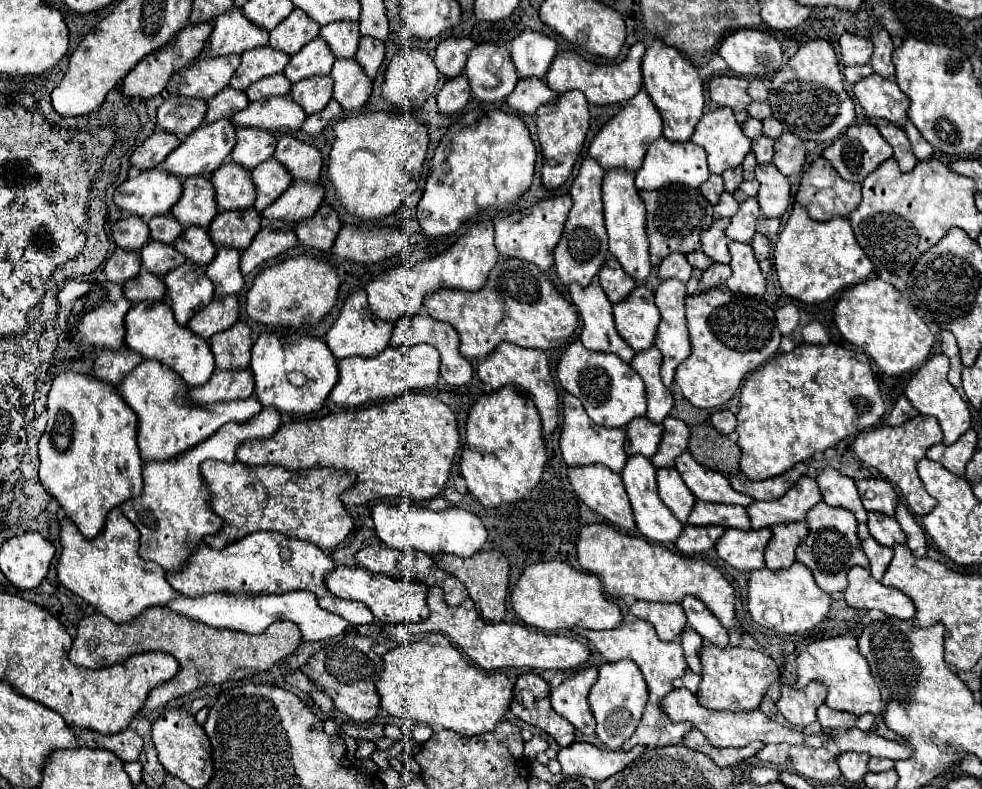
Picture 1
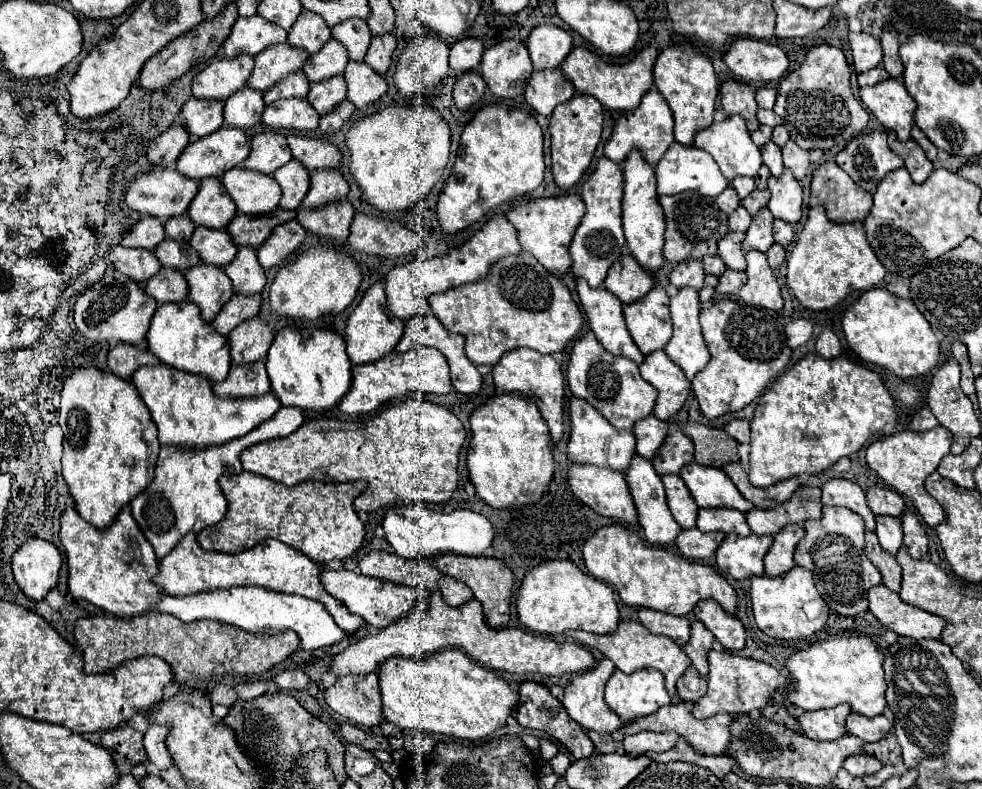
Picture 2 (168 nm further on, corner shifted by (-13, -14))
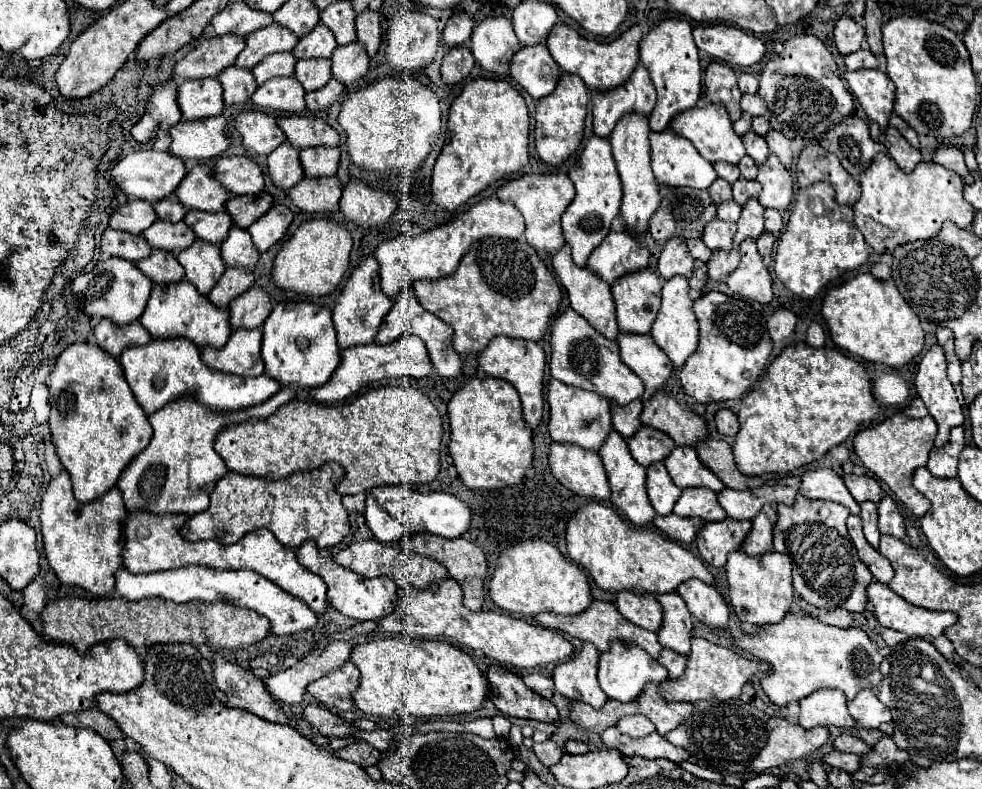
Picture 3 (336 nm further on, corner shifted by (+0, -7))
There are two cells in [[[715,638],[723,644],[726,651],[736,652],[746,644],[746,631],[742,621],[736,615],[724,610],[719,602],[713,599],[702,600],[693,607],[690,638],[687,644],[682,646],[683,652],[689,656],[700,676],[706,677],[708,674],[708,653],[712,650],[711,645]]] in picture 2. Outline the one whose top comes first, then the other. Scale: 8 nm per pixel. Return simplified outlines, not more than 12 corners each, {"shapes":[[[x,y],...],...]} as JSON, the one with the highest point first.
{"shapes":[[[710,599],[695,604],[700,620],[726,651],[746,644],[736,615]],[[691,618],[690,638],[682,646],[700,676],[708,674],[708,653],[715,638]]]}

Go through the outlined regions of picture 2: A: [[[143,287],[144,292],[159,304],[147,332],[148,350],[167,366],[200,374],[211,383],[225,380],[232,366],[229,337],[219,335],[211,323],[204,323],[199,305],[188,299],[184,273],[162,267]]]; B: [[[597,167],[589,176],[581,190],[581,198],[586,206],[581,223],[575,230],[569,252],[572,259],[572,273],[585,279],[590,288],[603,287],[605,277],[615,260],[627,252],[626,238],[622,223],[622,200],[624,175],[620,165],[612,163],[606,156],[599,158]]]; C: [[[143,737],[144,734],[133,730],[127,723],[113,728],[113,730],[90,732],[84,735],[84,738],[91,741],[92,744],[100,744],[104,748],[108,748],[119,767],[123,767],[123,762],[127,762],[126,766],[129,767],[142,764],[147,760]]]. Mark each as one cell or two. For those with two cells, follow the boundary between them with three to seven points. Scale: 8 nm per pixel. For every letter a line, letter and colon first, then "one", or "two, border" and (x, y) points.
A: two, border (187, 299), (178, 302), (161, 302), (159, 304)
B: one
C: one

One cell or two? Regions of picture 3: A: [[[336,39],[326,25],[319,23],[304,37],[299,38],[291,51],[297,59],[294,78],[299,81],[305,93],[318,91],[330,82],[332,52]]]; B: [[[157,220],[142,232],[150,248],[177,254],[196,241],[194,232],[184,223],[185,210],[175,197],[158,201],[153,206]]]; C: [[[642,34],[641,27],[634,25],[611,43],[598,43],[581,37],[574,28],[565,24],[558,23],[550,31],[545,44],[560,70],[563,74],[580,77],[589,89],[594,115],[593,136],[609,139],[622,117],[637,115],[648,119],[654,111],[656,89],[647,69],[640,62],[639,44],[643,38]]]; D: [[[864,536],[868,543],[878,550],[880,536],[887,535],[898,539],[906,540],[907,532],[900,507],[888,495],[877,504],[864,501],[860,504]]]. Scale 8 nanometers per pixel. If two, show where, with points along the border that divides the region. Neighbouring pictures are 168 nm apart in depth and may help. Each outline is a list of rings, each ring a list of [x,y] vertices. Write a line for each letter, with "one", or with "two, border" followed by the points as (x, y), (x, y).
A: two, border (329, 58), (313, 59), (297, 60)
B: two, border (157, 219), (160, 218), (172, 222), (183, 220)
C: two, border (639, 61), (630, 77), (619, 87), (613, 88), (610, 91), (593, 91), (590, 93)
D: two, border (877, 504), (877, 529), (881, 534)

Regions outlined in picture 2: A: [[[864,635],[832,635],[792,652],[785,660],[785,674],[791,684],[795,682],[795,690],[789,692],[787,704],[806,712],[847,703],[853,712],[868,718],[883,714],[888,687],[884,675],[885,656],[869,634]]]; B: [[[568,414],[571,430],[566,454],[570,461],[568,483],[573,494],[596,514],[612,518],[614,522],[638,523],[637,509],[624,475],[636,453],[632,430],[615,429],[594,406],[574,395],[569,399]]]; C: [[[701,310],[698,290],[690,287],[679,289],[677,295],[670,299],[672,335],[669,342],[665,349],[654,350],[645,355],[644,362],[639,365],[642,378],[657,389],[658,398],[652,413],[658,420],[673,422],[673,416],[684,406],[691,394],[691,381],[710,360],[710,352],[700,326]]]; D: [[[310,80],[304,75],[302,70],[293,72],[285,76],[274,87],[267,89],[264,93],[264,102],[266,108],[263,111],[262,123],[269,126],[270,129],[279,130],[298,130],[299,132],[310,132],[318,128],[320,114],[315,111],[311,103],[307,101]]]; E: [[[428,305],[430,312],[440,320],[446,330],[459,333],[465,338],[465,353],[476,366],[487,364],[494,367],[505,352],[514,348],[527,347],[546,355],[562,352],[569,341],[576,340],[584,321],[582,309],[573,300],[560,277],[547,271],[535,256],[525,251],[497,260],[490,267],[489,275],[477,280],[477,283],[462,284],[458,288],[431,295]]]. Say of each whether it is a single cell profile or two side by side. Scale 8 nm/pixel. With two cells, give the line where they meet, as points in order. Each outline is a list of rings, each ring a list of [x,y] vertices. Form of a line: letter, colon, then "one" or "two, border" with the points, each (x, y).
A: one
B: two, border (570, 463), (608, 467), (623, 473)
C: two, border (664, 349), (664, 353), (680, 368), (690, 381)
D: two, border (305, 97), (276, 99), (266, 105)
E: one

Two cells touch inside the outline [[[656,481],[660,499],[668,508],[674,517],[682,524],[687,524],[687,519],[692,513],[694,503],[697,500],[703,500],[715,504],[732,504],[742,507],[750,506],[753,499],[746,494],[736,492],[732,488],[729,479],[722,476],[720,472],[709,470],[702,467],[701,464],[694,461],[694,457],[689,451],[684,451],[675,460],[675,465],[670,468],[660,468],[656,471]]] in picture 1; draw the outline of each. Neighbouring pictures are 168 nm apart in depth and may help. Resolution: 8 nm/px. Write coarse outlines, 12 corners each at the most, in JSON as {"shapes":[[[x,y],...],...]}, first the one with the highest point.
{"shapes":[[[680,454],[678,470],[697,500],[742,507],[753,502],[729,479]],[[674,467],[657,469],[662,502],[687,524],[697,498]]]}

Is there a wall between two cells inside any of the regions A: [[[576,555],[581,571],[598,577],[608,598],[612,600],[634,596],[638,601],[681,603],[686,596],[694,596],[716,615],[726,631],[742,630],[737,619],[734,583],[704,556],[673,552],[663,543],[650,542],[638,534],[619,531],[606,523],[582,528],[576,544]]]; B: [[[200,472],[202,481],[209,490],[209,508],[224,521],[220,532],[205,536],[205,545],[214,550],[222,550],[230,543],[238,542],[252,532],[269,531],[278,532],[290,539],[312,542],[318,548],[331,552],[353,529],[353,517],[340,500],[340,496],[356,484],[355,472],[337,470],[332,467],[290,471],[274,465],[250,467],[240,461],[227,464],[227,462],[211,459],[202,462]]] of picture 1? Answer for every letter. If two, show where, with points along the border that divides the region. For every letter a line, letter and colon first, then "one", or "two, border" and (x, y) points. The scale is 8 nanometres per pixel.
A: one
B: one

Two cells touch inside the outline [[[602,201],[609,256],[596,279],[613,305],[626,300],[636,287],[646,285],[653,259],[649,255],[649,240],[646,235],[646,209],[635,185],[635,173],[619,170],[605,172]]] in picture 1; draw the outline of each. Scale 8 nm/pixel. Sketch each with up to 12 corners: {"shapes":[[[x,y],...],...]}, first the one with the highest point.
{"shapes":[[[605,172],[609,256],[646,285],[653,259],[635,173]],[[611,256],[596,279],[612,305],[637,287]]]}

